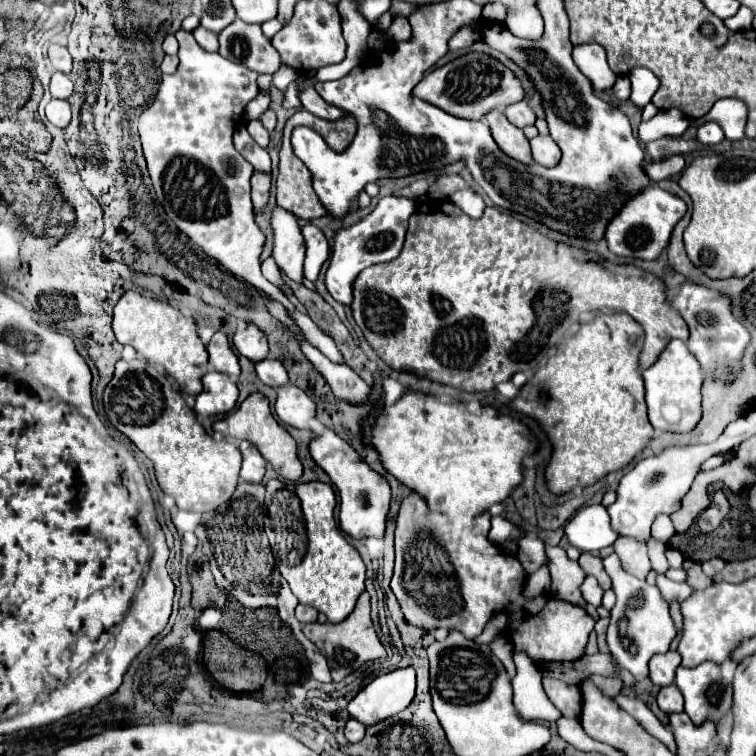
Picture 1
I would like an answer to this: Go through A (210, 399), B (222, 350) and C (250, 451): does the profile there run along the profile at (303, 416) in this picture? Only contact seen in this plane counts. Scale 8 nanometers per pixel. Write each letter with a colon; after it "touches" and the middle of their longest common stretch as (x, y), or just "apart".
A: apart
B: apart
C: apart

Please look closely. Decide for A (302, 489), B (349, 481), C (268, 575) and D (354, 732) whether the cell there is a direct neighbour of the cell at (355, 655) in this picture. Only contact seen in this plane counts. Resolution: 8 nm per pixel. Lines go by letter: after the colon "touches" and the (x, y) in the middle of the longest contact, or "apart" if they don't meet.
A: touches (351, 612)
B: apart
C: touches (318, 650)
D: apart

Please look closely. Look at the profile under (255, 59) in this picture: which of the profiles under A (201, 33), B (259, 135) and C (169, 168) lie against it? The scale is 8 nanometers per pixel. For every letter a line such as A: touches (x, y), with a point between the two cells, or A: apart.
A: touches (218, 41)
B: apart
C: touches (237, 62)

